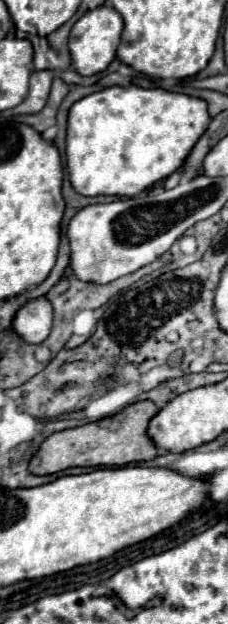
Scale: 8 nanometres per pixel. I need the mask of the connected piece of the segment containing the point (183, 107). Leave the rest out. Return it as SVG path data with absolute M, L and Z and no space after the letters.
M137 85L129 87L107 87L103 91L91 93L69 109L67 119L67 171L73 189L79 195L113 195L113 197L133 197L141 191L153 187L155 183L167 179L189 155L193 145L199 141L207 129L209 115L207 103L203 99L187 97L181 93L169 93L165 89L141 89Z

